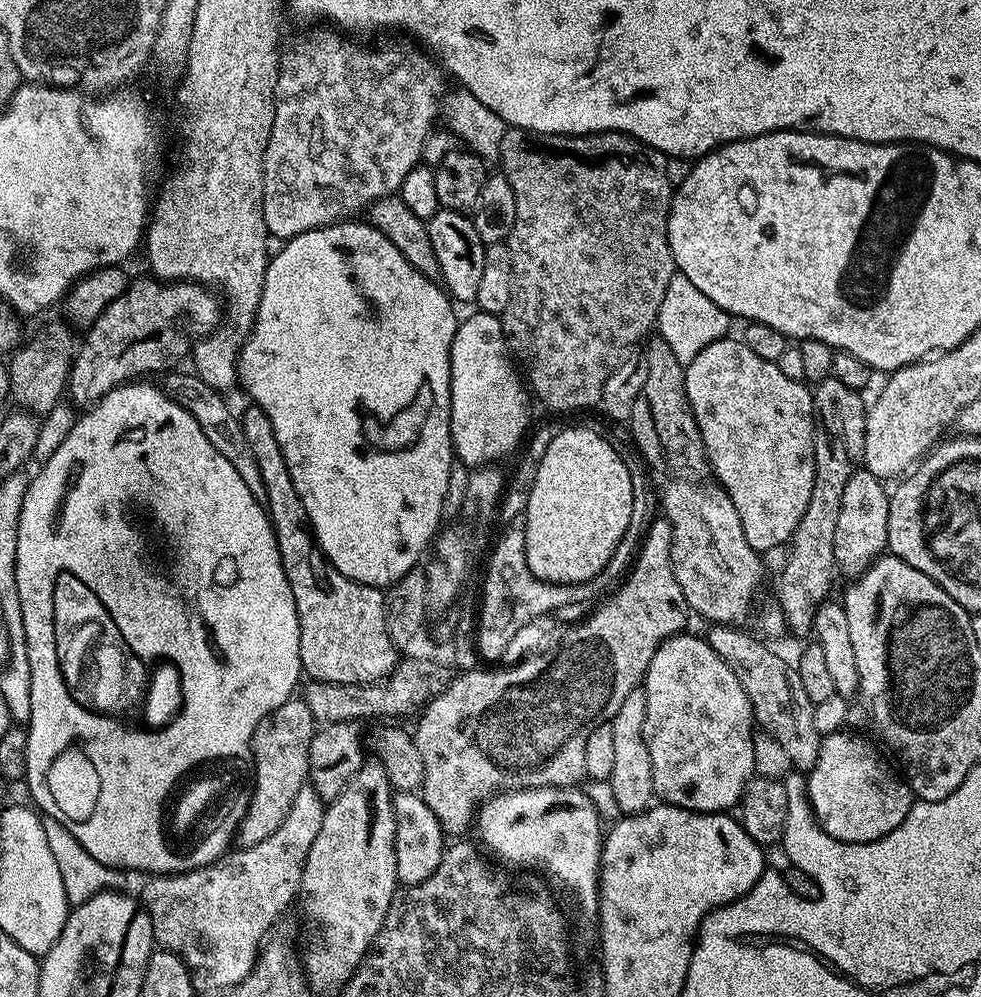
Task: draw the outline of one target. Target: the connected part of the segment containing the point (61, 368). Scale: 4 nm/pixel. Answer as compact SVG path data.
M67 323L48 324L37 336L23 341L7 361L11 399L17 400L21 409L33 414L47 414L54 405L61 403L66 392L68 373L78 351L78 336Z

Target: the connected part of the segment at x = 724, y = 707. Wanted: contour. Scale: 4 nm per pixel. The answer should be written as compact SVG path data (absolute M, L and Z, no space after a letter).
M681 634L663 640L660 643L659 650L654 654L654 658L650 658L650 666L646 670L642 681L642 687L646 694L644 741L650 754L650 770L656 787L655 795L665 804L676 804L680 808L689 808L692 812L727 813L739 805L746 786L754 779L754 742L752 741L754 717L752 715L752 703L750 698L746 698L746 690L742 690L742 682L738 682L734 670L730 670L730 666L726 666L726 662L722 662L722 658L718 658L718 654L714 654L714 650L708 645L707 639L700 637L699 640L696 636L688 635Z

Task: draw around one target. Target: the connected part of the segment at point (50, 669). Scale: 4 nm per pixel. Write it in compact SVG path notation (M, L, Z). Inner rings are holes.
M129 382L121 384L119 388L112 388L95 401L87 409L88 412L77 419L76 425L66 434L66 442L50 454L48 460L39 465L40 473L34 475L28 481L26 498L22 502L22 514L18 518L18 554L16 555L16 573L18 574L18 598L22 598L22 622L26 626L26 650L30 654L30 718L26 725L28 730L28 741L26 742L26 770L24 780L28 784L28 792L32 795L31 803L44 816L53 816L78 842L82 842L82 850L98 862L102 862L111 868L128 870L128 862L134 856L134 852L140 852L142 846L150 842L148 832L156 832L156 824L160 824L160 800L164 800L164 792L168 792L168 784L176 780L176 772L192 772L192 760L197 762L200 756L228 756L228 752L249 751L254 738L254 730L258 730L258 722L266 718L278 706L282 706L287 700L293 699L292 692L302 680L302 669L300 666L300 627L298 626L298 614L294 606L294 594L287 578L282 574L280 566L280 551L276 535L272 529L272 521L263 504L257 504L253 496L248 495L246 482L238 478L238 474L232 471L229 464L224 463L222 456L217 456L213 448L210 448L210 438L202 434L202 426L194 423L191 416L185 414L182 406L174 402L165 394L163 387L156 388L152 382ZM99 684L120 684L120 697L116 700L116 708L120 711L121 720L116 716L107 716L104 712L95 712L92 707L96 704L96 699L100 696Z

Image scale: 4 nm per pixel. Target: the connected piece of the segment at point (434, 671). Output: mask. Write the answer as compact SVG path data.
M403 657L395 670L375 684L339 684L309 679L302 688L302 699L310 706L310 714L321 725L334 722L365 722L375 716L404 716L416 703L433 700L434 697L453 680L453 673L448 673L432 658Z

